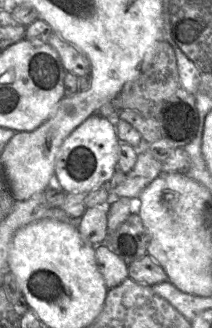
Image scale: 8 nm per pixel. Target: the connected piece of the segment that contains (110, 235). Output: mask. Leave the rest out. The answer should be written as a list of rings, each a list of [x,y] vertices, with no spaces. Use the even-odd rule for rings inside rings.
[[[131,213],[113,232],[108,232],[102,243],[128,266],[147,254],[149,234],[138,213]]]

